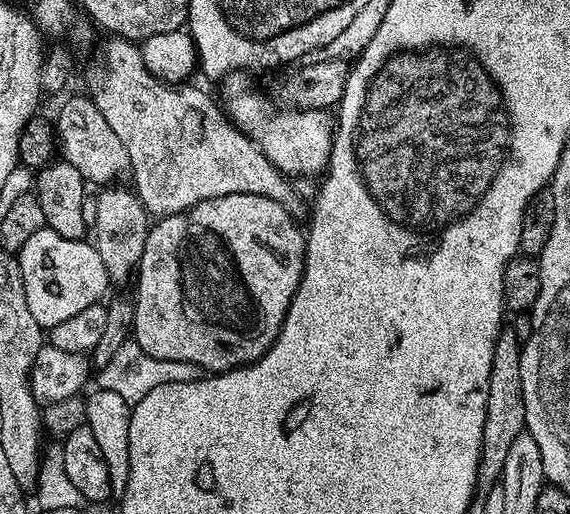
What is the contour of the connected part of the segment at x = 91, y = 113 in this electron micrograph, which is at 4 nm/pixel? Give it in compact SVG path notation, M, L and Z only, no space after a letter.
M88 94L73 95L62 105L61 112L55 118L55 130L64 162L75 165L75 169L79 169L79 173L90 184L109 185L129 171L129 158L127 149L123 149L123 141L115 137L111 125L107 125L107 117L99 113Z

